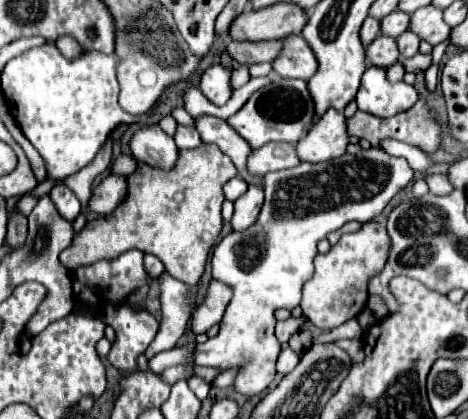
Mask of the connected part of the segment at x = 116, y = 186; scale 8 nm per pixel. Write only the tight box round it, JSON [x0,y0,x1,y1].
[90,175,128,215]

